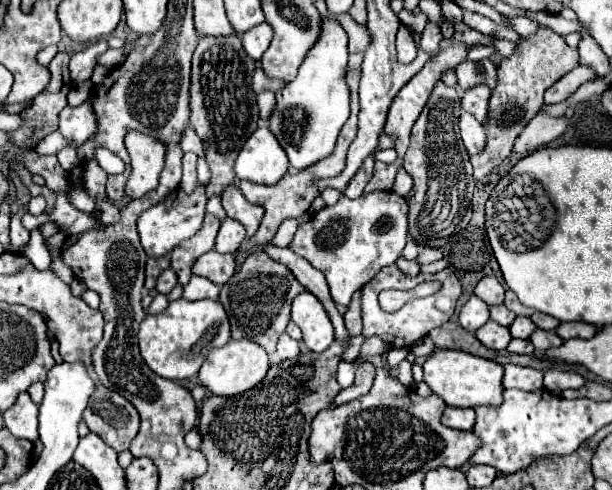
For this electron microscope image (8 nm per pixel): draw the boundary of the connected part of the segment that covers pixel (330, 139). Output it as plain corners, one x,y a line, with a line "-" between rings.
323,19
321,39
307,53
297,77
287,83
275,97
277,107
269,119
269,129
285,149
291,171
303,171
335,149
337,135
349,117
347,73
347,33
335,19

